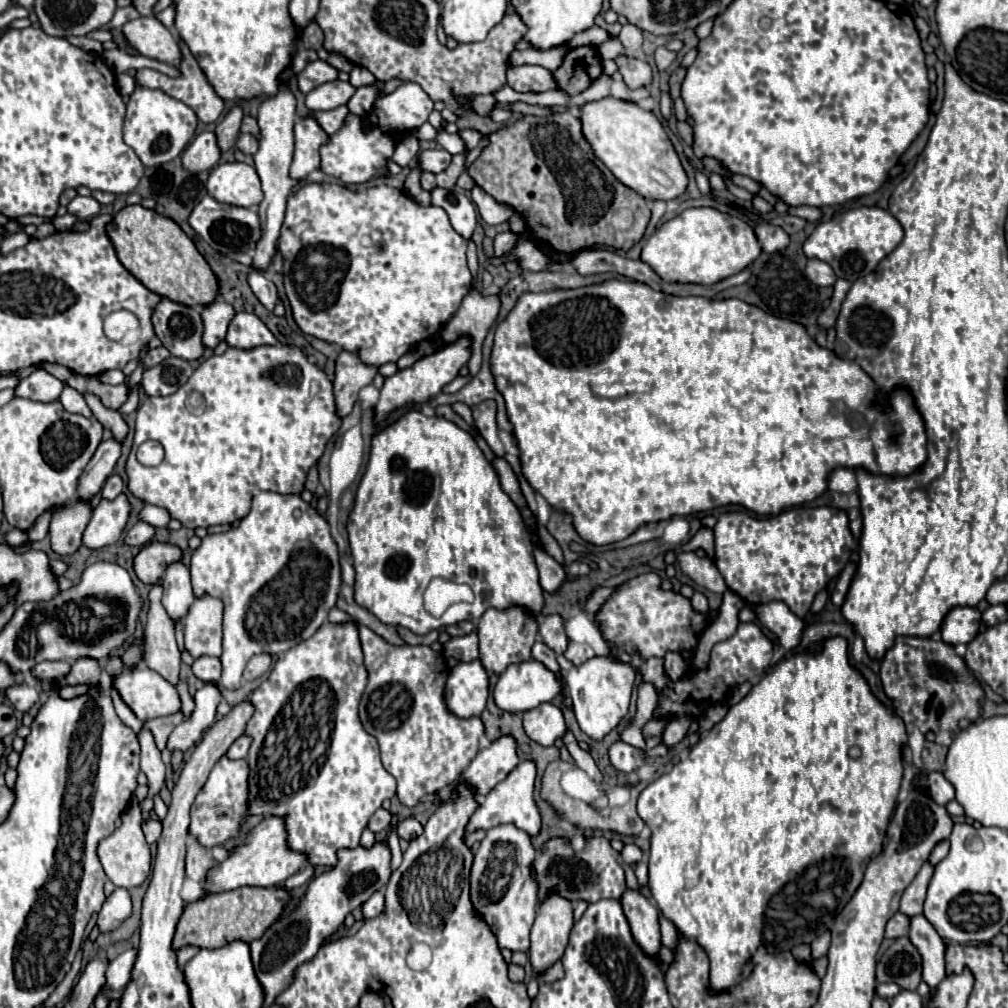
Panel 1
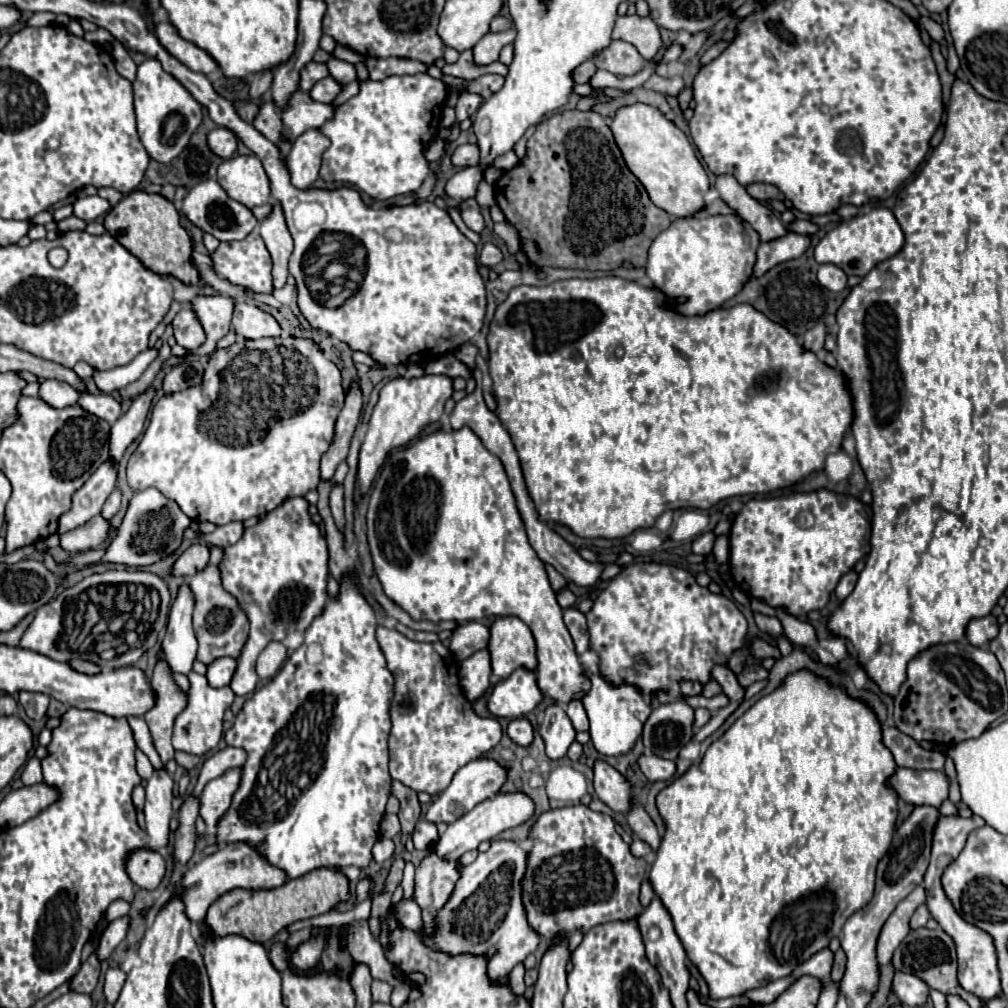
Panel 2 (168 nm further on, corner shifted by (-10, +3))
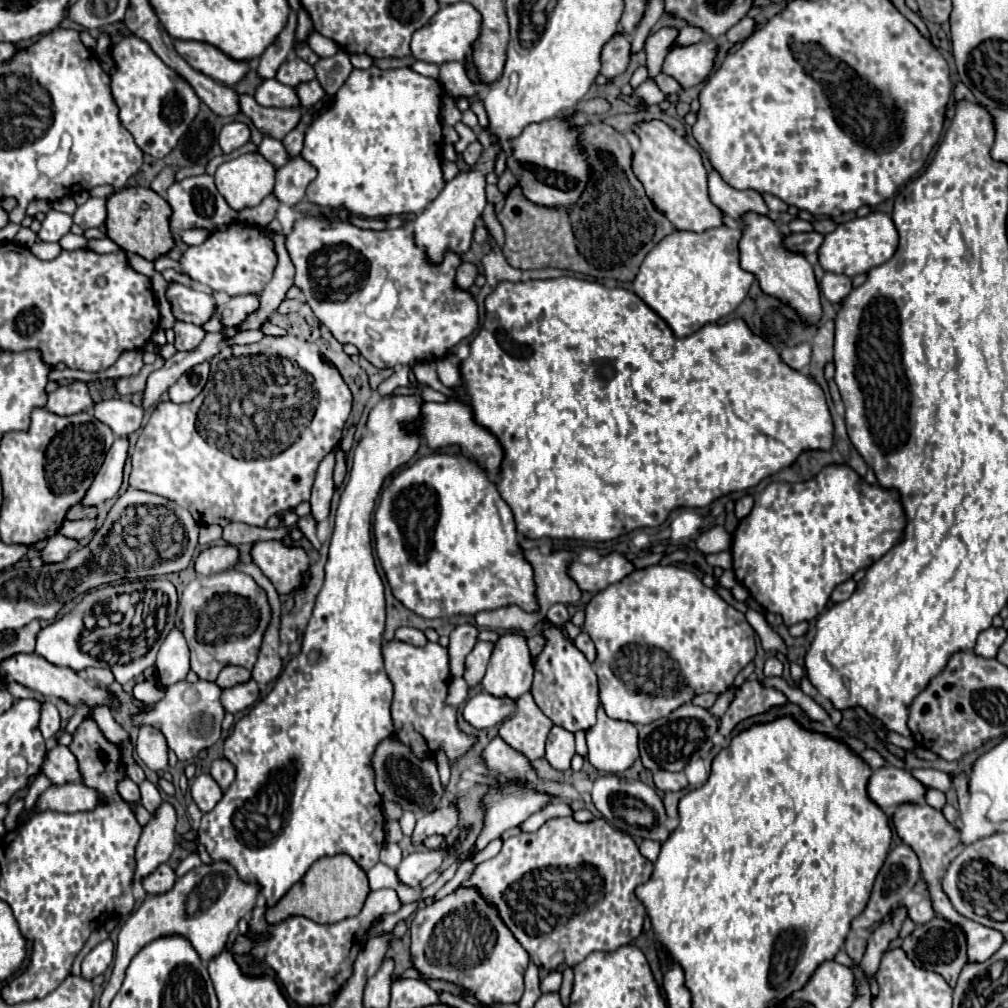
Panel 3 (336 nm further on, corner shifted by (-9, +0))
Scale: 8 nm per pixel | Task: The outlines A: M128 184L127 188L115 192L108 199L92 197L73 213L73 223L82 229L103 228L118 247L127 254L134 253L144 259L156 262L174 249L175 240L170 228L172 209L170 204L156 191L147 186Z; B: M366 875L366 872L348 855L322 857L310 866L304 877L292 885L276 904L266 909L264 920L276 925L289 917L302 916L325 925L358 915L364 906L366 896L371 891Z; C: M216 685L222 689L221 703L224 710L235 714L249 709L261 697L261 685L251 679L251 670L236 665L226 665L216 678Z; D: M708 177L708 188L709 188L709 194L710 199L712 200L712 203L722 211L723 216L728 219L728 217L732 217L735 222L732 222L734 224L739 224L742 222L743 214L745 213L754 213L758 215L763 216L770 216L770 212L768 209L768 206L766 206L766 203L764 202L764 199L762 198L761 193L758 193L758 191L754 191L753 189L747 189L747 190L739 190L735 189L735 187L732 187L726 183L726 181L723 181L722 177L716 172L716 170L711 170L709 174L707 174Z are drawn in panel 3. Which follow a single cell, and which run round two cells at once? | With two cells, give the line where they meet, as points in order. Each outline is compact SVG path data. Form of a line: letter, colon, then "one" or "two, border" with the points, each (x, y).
A: two, border (106, 199), (106, 216), (103, 227)
B: one
C: two, border (250, 677), (248, 680), (233, 684), (223, 690)
D: one

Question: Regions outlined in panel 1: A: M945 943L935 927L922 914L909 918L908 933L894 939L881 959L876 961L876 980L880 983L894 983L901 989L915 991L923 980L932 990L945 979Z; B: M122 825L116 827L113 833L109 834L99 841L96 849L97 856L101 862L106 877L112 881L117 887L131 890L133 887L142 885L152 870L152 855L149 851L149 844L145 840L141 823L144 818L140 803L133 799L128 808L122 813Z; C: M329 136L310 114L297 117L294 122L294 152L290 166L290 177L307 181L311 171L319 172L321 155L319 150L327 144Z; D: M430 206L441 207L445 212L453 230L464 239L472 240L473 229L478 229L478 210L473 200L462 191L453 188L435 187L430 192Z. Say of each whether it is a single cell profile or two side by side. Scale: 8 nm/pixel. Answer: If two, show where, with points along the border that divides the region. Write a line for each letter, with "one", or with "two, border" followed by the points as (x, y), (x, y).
A: two, border (907, 935), (908, 940), (916, 948), (920, 957), (922, 979)
B: one
C: one
D: one

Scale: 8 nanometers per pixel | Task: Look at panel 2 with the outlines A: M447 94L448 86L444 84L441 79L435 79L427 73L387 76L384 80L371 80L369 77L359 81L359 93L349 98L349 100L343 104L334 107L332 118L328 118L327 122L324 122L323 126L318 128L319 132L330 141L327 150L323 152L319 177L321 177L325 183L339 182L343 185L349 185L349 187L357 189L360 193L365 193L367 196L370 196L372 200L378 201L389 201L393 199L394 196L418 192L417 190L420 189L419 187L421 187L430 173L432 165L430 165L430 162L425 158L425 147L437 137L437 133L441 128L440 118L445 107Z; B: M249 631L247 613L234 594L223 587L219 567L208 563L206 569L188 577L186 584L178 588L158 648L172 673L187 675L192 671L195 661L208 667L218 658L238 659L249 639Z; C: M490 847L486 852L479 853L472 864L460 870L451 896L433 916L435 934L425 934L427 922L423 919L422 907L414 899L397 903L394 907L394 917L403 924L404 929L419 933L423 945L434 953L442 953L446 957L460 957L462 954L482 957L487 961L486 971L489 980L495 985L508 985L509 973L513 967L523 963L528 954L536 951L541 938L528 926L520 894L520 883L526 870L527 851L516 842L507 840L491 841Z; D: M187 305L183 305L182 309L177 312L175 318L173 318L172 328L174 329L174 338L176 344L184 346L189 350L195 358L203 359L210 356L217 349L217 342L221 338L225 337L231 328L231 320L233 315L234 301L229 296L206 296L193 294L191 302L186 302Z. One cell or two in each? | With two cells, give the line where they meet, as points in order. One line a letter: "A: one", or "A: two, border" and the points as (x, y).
A: one
B: two, border (186, 584), (193, 599), (191, 622), (197, 642), (196, 660)
C: one
D: two, border (186, 305), (194, 314), (205, 335), (204, 342), (192, 353)

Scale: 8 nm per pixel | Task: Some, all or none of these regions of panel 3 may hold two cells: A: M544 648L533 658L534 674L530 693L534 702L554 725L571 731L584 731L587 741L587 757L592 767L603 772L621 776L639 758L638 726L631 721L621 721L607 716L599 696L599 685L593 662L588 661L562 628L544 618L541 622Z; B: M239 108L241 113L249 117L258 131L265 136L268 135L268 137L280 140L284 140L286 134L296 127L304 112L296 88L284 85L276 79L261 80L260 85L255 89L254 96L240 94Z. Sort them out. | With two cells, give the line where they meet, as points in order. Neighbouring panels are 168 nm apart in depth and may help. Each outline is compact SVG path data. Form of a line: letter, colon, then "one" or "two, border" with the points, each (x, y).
A: two, border (601, 704), (597, 707), (594, 723), (584, 731)
B: two, border (254, 96), (253, 98), (263, 106), (277, 108), (299, 107), (301, 109)

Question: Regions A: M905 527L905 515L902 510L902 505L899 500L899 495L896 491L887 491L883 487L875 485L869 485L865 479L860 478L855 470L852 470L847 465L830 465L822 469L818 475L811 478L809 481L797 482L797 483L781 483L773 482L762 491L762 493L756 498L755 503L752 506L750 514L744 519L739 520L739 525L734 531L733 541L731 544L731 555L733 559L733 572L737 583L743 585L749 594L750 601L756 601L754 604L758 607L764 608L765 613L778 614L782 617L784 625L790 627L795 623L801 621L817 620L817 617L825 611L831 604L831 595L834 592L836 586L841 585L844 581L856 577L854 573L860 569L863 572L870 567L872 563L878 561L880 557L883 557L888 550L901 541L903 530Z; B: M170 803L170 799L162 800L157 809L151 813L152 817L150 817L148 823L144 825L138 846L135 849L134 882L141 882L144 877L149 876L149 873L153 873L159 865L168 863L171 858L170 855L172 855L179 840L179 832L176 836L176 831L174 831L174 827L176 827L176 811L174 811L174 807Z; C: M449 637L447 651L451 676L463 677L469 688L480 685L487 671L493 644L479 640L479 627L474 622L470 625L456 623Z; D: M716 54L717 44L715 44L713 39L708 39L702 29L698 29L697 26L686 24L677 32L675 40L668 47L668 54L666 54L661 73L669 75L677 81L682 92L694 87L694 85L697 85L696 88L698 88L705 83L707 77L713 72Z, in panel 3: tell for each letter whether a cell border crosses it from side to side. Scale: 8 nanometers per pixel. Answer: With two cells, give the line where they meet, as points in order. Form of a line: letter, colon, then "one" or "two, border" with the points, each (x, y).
A: one
B: one
C: two, border (479, 640), (465, 657), (463, 676)
D: two, border (706, 38), (688, 45), (676, 45), (668, 52)

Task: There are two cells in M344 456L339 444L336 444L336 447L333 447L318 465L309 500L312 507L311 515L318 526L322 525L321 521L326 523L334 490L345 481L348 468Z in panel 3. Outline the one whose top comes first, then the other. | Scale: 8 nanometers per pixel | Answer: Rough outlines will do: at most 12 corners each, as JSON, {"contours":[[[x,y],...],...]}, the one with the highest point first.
{"contours":[[[339,444],[320,461],[312,487],[311,515],[326,523],[334,495]],[[342,450],[337,451],[333,482],[338,489],[348,472]]]}

